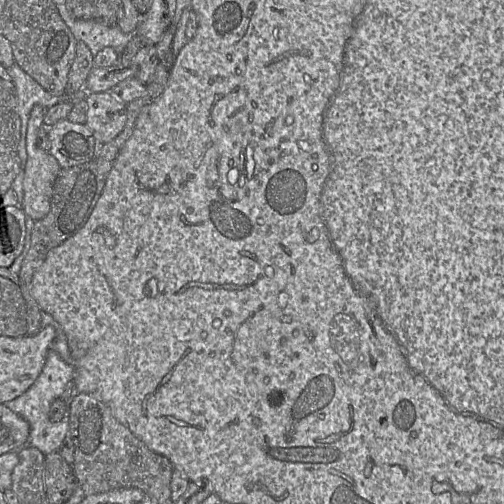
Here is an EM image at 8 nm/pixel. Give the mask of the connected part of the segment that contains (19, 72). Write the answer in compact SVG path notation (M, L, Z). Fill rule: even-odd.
M16 62L8 68L8 72L15 84L18 111L21 118L21 138L18 145L18 155L21 159L21 169L16 179L15 189L19 194L19 203L24 207L24 177L28 161L26 135L30 112L35 105L46 109L65 101L75 101L82 95L64 93L55 96L46 91L35 79L27 74Z

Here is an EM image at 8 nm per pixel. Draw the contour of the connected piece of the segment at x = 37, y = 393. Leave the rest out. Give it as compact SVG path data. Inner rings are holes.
M54 333L53 348L48 355L46 363L34 381L34 383L17 398L4 403L7 407L24 418L30 425L30 435L27 445L38 448L44 455L59 451L69 431L70 403L72 401L71 380L73 377L73 362L57 351L58 335ZM59 398L66 401L67 408L63 419L59 422L52 422L49 418L49 411L52 403Z

